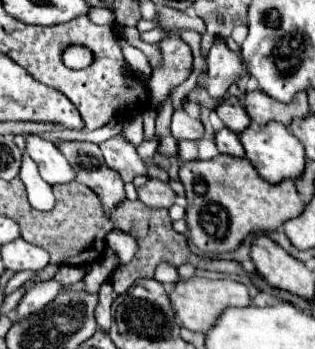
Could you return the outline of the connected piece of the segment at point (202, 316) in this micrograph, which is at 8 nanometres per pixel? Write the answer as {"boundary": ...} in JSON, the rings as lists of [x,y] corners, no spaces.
{"boundary":[[[193,277],[189,281],[179,281],[175,291],[169,297],[171,297],[171,305],[179,317],[179,323],[183,327],[187,327],[191,331],[199,331],[199,333],[207,333],[207,329],[211,329],[217,323],[223,309],[251,305],[249,289],[237,281],[231,281],[231,279],[215,279],[213,281],[213,279]]]}

